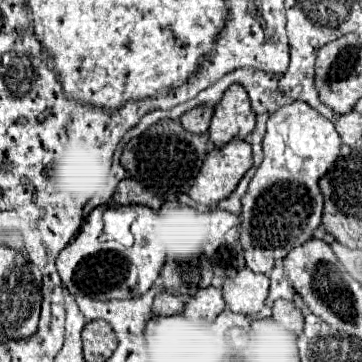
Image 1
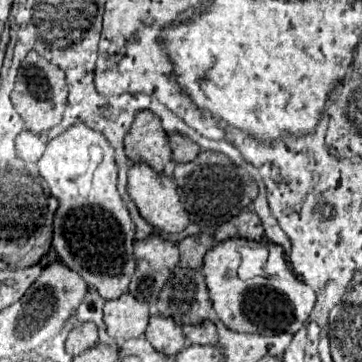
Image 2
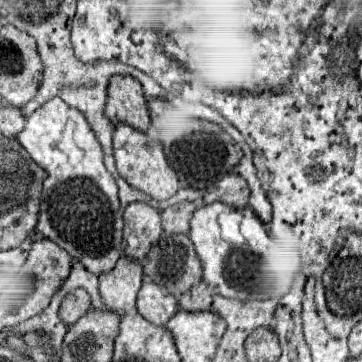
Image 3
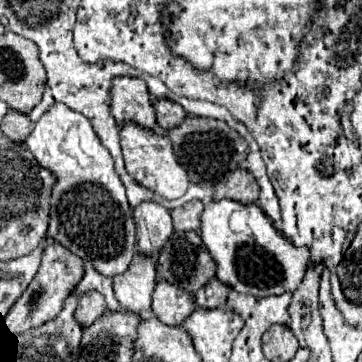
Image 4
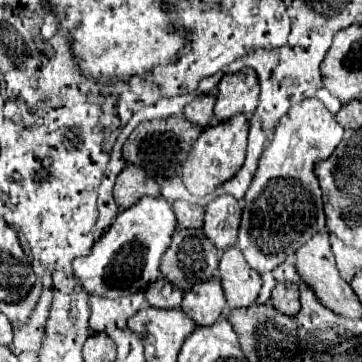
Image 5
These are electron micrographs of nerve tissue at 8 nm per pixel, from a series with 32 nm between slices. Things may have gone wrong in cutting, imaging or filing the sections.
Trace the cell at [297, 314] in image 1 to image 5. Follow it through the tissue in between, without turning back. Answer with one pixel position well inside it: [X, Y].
[284, 297]

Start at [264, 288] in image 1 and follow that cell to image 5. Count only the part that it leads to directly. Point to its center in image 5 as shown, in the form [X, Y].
[241, 285]

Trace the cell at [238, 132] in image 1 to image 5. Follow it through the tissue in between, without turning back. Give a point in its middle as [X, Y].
[238, 93]

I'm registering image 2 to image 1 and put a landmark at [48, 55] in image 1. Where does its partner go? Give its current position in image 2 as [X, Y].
[335, 93]

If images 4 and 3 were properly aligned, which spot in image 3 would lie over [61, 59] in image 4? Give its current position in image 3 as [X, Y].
[58, 54]

